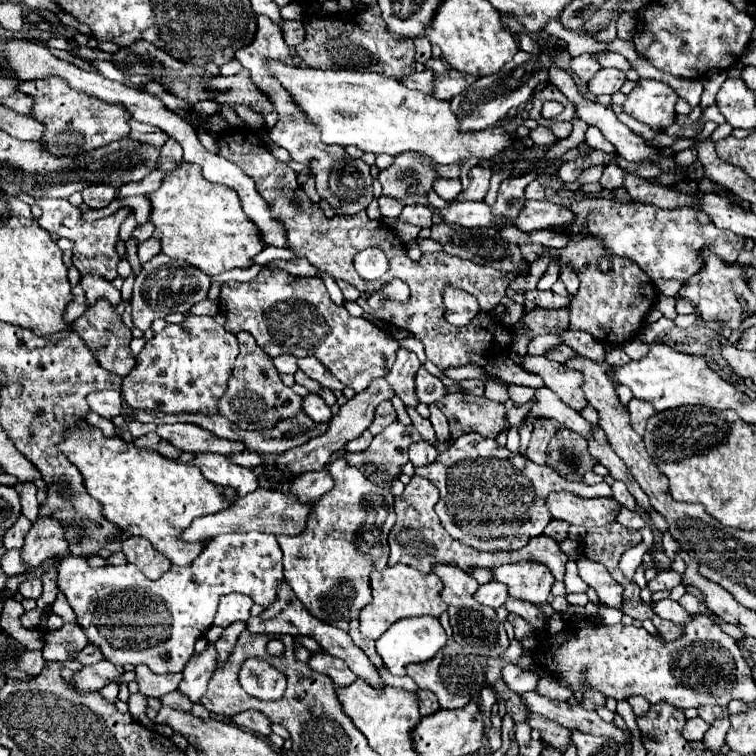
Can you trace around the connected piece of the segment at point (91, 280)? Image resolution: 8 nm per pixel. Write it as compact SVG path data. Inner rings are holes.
M90 274L83 276L80 280L80 285L86 291L88 305L96 303L98 297L106 297L112 305L118 305L122 301L120 291L110 281L102 279L100 275Z

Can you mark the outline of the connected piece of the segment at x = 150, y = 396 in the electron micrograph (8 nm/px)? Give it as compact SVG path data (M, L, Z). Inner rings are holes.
M188 315L180 325L166 325L138 355L138 369L124 377L122 397L136 411L218 415L218 399L238 357L238 339L212 317Z

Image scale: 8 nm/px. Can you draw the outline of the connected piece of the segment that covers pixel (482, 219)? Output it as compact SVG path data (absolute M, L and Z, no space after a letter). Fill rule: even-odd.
M452 201L448 209L438 209L440 217L446 223L460 225L460 227L494 227L496 217L490 213L490 207L486 203L474 203L474 201Z

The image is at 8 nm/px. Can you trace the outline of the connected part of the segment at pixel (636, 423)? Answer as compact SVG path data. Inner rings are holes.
M632 399L628 403L628 411L630 411L630 425L634 427L636 433L644 435L646 431L646 423L650 417L654 417L656 409L648 403L648 401L640 401L640 399Z

